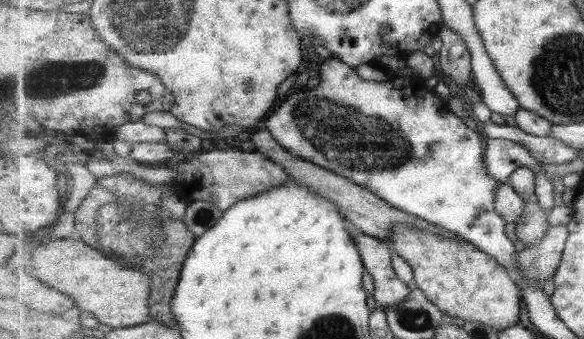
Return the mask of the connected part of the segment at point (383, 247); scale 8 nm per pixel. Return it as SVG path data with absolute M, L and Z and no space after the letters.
M357 230L353 236L358 243L360 253L363 254L367 272L374 278L374 295L378 303L385 308L400 306L412 294L413 288L399 277L395 269L391 243Z

